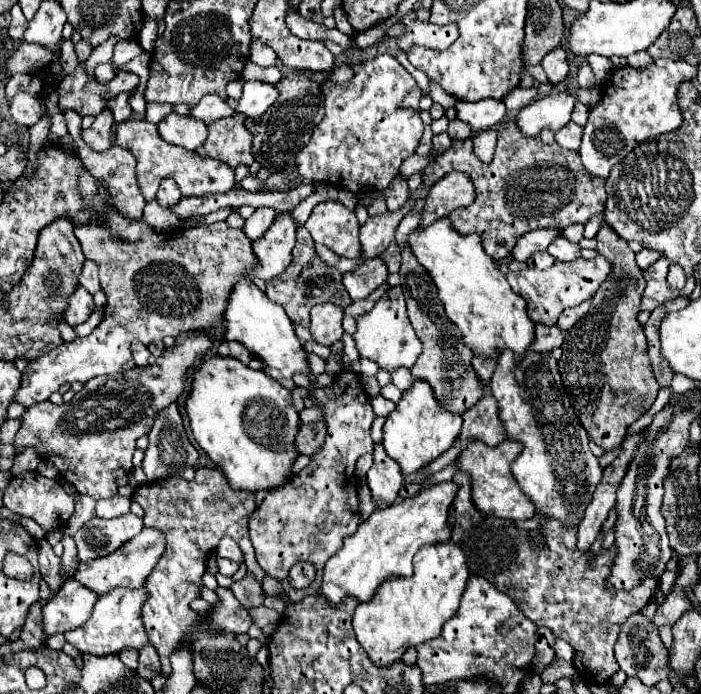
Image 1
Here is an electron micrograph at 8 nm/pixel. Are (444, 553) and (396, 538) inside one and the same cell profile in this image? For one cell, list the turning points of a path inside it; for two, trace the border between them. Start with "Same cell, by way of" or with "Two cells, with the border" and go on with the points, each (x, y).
Two cells, with the border (359, 604), (371, 602), (374, 595), (376, 595), (376, 591), (378, 591), (384, 581), (393, 578), (412, 577), (413, 558), (422, 547), (450, 540)

